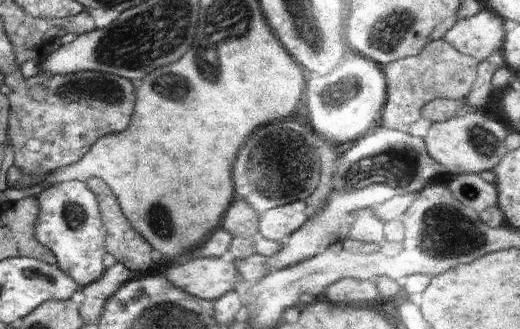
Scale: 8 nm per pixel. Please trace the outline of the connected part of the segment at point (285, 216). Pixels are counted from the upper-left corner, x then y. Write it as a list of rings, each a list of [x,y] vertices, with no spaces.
[[[296,201],[284,207],[276,207],[258,218],[259,237],[282,242],[284,237],[298,231],[310,216],[304,201]]]

